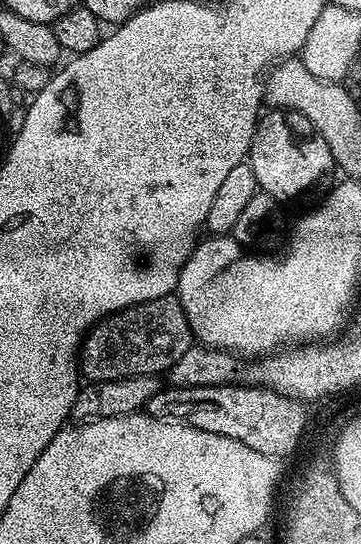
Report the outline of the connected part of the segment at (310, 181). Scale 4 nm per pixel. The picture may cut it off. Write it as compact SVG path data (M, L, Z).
M264 113L255 125L249 161L256 187L262 193L273 196L276 203L284 204L283 202L289 201L290 198L299 198L306 190L313 189L330 170L333 170L333 163L329 144L325 144L323 138L310 136L311 138L303 138L298 142L290 124L282 118L282 113L267 113Z

